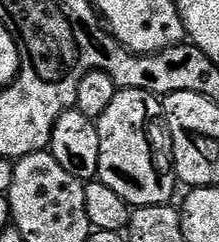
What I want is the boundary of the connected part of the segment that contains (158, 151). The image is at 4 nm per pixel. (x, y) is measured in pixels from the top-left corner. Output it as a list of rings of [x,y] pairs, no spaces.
[[[122,89],[96,122],[100,133],[98,179],[112,193],[120,193],[131,208],[170,203],[176,188],[174,146],[166,127],[163,100],[147,91]]]

